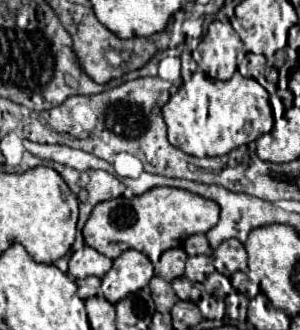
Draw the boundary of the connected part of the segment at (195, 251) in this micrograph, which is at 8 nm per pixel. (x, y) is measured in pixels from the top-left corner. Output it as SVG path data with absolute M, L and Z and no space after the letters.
M194 234L192 238L188 238L182 246L186 250L188 256L198 256L198 254L210 254L210 244L206 240L204 234Z

